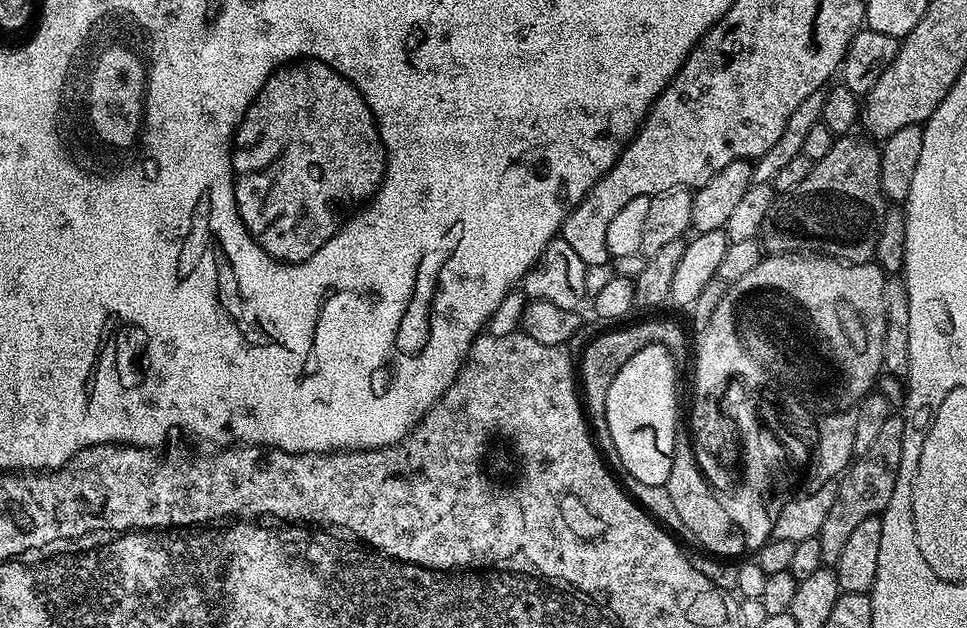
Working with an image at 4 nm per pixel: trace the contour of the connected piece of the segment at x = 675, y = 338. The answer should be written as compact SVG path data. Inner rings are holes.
M644 320L641 324L628 324L616 326L613 332L604 332L601 336L596 336L584 348L580 360L578 356L578 384L582 389L582 404L586 408L592 404L592 409L586 412L587 419L596 416L596 423L606 422L606 393L604 392L604 380L608 380L608 368L618 368L626 366L638 350L646 350L646 346L651 344L662 344L672 354L673 360L677 365L684 366L690 360L690 342L688 346L688 336L672 320ZM624 327L625 328L620 328ZM603 416L603 420L600 420Z

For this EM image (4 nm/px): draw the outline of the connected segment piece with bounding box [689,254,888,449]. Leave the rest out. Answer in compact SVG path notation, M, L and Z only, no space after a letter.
M768 254L760 259L754 270L735 283L729 283L714 314L710 315L710 322L698 332L698 344L694 346L694 392L689 423L695 447L701 449L704 444L704 396L710 396L708 384L731 381L735 376L747 377L750 372L732 330L732 305L738 292L744 292L752 285L775 285L787 289L808 304L828 344L832 344L832 352L840 357L838 362L844 364L842 371L848 372L848 385L852 387L852 392L860 393L873 390L876 375L880 368L885 367L884 343L888 329L885 283L886 273L875 262L846 264L823 254Z

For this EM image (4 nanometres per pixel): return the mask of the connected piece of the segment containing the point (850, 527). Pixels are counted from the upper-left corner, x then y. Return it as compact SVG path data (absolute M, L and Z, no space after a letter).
M894 412L887 418L882 429L866 454L857 457L853 464L842 474L837 483L837 496L834 505L826 514L826 520L820 528L817 538L820 542L821 556L840 558L847 539L857 525L866 518L878 516L884 511L894 492L898 467L902 458L902 433L900 426L904 423L901 413Z

